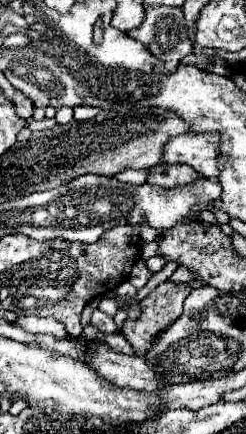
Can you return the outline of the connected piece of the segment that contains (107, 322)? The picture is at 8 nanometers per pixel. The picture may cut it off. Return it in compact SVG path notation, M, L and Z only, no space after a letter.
M99 309L93 311L91 323L93 323L100 331L103 331L103 333L115 333L115 331L117 331L117 325L115 325L113 317L107 315L107 313L103 313L103 311L100 311Z

